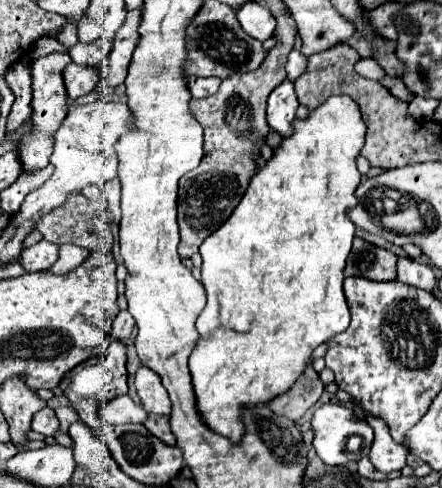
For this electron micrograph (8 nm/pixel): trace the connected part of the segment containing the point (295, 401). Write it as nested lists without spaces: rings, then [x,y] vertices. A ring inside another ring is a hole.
[[[312,366],[306,368],[306,374],[294,384],[294,390],[290,394],[282,394],[282,398],[274,398],[274,402],[268,402],[266,406],[274,410],[274,414],[290,418],[290,420],[300,420],[304,412],[314,406],[324,390],[324,384],[314,372]]]

